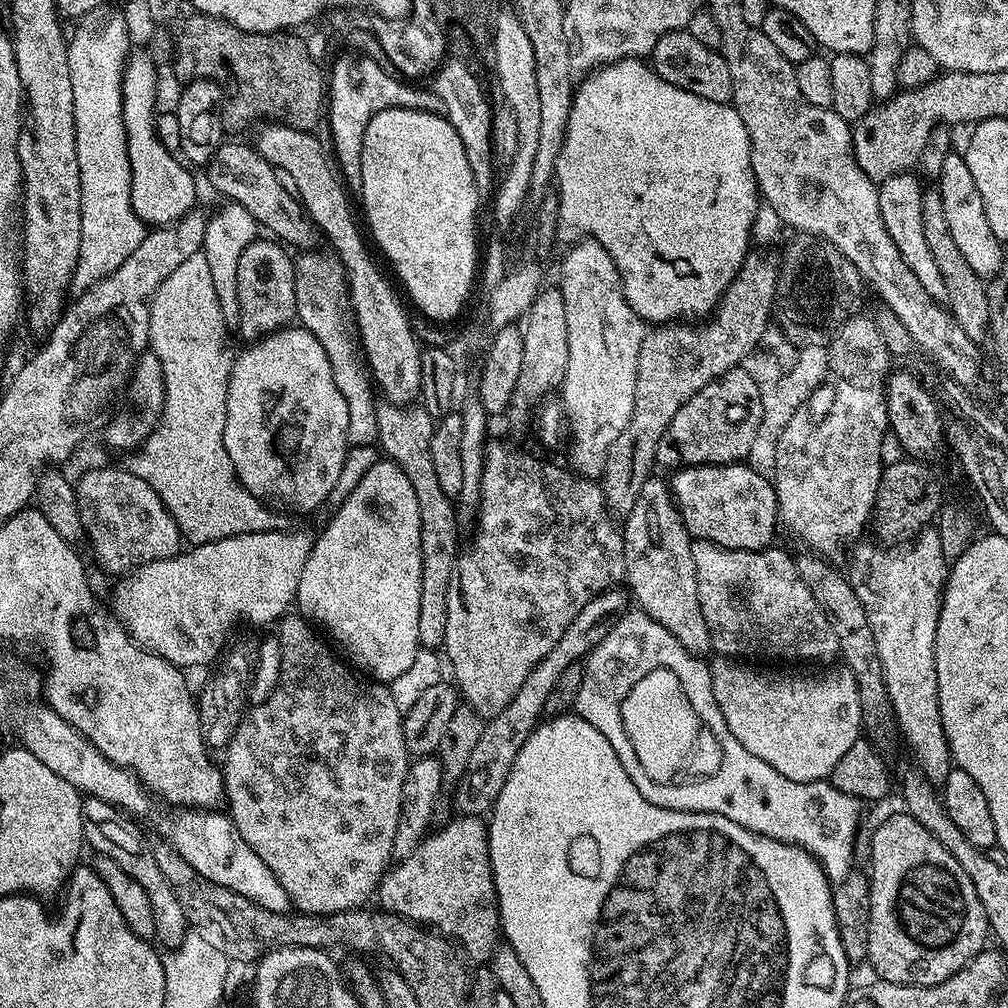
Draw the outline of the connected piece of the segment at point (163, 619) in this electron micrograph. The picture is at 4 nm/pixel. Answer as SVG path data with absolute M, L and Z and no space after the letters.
M284 531L238 534L209 544L198 544L189 547L189 552L184 550L165 560L144 564L117 579L120 581L112 592L110 611L128 629L134 644L181 670L200 668L211 660L219 661L220 651L239 620L248 624L275 625L293 607L298 578L302 578L302 569L306 567L306 558L310 558L314 540L304 532Z

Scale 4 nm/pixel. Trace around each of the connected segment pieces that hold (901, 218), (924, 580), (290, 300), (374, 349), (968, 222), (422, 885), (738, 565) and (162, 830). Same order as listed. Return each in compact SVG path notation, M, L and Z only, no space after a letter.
M912 174L892 176L883 181L879 189L878 206L882 210L882 222L886 222L886 230L890 234L890 238L894 240L894 246L898 246L898 254L902 254L906 266L910 266L910 270L914 270L918 282L922 282L922 286L926 288L926 294L930 294L938 301L943 301L946 288L943 285L941 271L938 270L937 263L930 254L925 231L922 230L922 204L925 189L920 188L919 182L912 177Z
M932 526L925 528L911 546L900 546L893 550L876 542L864 543L857 543L851 549L852 561L849 562L848 568L846 567L846 575L854 594L858 594L858 602L862 602L862 610L866 610L866 618L870 618L874 642L878 642L878 658L882 658L882 678L886 678L886 690L892 703L895 727L899 733L901 730L912 747L912 756L916 759L913 760L915 767L919 768L922 775L932 781L933 785L940 786L954 767L952 751L946 742L946 730L942 730L936 673L936 631L950 560L942 550L939 531Z
M257 238L250 242L238 258L237 294L238 306L241 308L238 336L248 340L244 342L263 340L265 336L289 327L296 320L296 266L293 257L288 257L289 249L283 243L272 238L264 239L268 240Z
M271 122L261 123L255 132L256 153L266 158L266 162L270 162L273 168L294 178L294 192L306 215L316 225L319 235L323 239L325 236L332 243L331 251L338 257L340 267L344 270L346 300L354 313L358 344L371 379L389 403L411 405L420 395L422 344L416 341L416 336L412 333L408 312L400 305L400 300L392 289L393 281L388 281L380 273L379 266L372 261L372 256L364 245L365 233L362 228L360 233L360 228L352 217L352 204L348 201L350 193L325 141L323 144L312 132Z
M952 150L942 165L938 177L938 191L941 196L943 213L950 226L951 237L955 245L962 250L967 265L981 278L992 278L1000 271L1006 261L1005 245L990 230L990 222L986 222L986 206L982 206L982 194L978 194L978 186L970 175L970 166L966 166L963 155Z
M479 816L455 817L445 828L437 827L424 837L424 840L406 859L393 863L380 878L378 885L379 907L389 912L413 920L429 930L435 930L441 936L460 945L471 960L477 962L491 961L502 940L500 930L500 907L494 886L494 874L490 866L488 849L488 826Z
M696 540L693 543L694 570L698 574L698 598L702 606L702 618L706 618L706 626L712 639L712 652L724 658L769 656L772 660L835 661L840 655L840 647L838 634L834 634L834 626L830 626L830 618L826 618L814 594L810 594L810 586L802 582L793 553L783 552L776 547L769 546L751 552L723 548L709 540Z
M176 808L164 810L156 820L155 835L165 840L170 847L178 850L202 878L210 878L210 882L218 882L218 886L226 886L234 890L234 894L242 894L250 902L254 902L262 910L271 912L289 911L288 895L282 890L282 882L274 878L274 872L238 834L238 826L234 826L231 816L224 810L207 808Z

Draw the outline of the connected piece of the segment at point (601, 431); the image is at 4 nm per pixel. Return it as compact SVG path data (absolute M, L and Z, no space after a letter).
M585 238L567 249L560 264L558 287L562 302L566 302L566 346L570 346L570 362L558 389L567 431L572 431L572 445L568 448L571 471L583 478L603 477L606 454L618 442L618 434L626 430L630 414L634 414L634 386L638 378L638 350L646 331L646 321L626 302L620 275L606 250L598 241Z

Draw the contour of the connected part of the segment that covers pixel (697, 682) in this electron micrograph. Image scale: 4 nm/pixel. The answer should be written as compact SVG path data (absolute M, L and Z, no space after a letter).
M628 610L623 613L604 632L602 642L592 649L583 661L584 677L582 690L578 690L575 715L580 716L594 730L606 734L606 742L614 746L614 754L620 753L619 712L608 712L612 708L612 696L604 696L604 684L612 684L616 692L624 692L632 680L640 680L648 668L662 666L665 670L678 674L678 682L682 682L682 690L694 710L697 721L705 724L711 735L724 743L724 768L716 777L708 779L708 784L700 784L700 788L692 788L692 796L664 796L668 788L652 788L652 784L644 784L648 777L640 771L636 760L623 760L626 774L638 786L638 790L650 802L670 810L686 810L687 812L713 812L730 818L730 822L738 822L746 830L756 832L760 836L769 836L780 840L783 844L796 844L805 848L816 861L824 867L829 881L833 885L842 882L846 874L854 871L852 864L852 839L856 836L856 827L860 824L861 801L850 794L842 794L828 780L814 782L790 782L770 762L762 762L762 758L754 758L734 734L730 734L730 726L726 726L726 718L722 718L722 710L718 710L718 702L714 702L712 689L712 673L703 659L690 655L662 626L642 611Z

